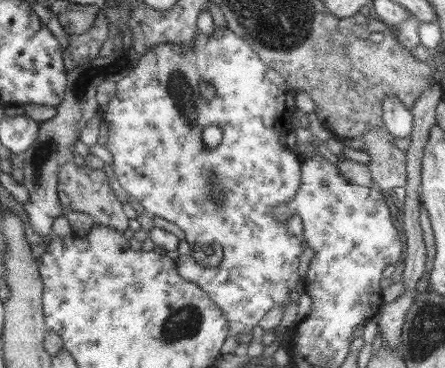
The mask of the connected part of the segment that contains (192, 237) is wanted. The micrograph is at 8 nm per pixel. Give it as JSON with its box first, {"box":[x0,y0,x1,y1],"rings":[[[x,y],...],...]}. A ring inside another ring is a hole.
{"box":[102,26,303,338],"rings":[[[214,26],[213,37],[205,37],[205,35],[198,33],[198,37],[194,44],[156,44],[149,48],[149,50],[141,57],[127,77],[115,82],[116,92],[112,100],[104,106],[102,121],[107,126],[107,142],[105,147],[109,153],[113,155],[112,167],[117,175],[117,182],[130,194],[133,199],[137,200],[141,206],[147,211],[147,215],[151,218],[163,218],[173,224],[176,224],[183,232],[185,232],[185,240],[193,246],[208,246],[211,244],[219,244],[223,248],[223,258],[217,267],[202,267],[198,265],[195,260],[184,258],[179,255],[176,260],[176,267],[181,275],[181,278],[196,284],[201,290],[210,296],[210,299],[224,312],[225,318],[228,320],[230,326],[231,338],[235,338],[239,333],[249,334],[251,330],[260,322],[262,316],[265,316],[269,309],[276,306],[287,306],[289,304],[290,292],[295,289],[295,286],[300,280],[297,273],[299,268],[299,256],[303,252],[301,243],[303,242],[303,220],[301,217],[293,214],[285,222],[278,222],[273,218],[273,207],[276,204],[288,203],[298,191],[301,184],[301,161],[299,155],[293,154],[289,150],[285,150],[281,145],[281,135],[283,132],[289,134],[293,132],[293,119],[296,115],[296,92],[289,82],[285,81],[273,68],[265,65],[264,62],[255,54],[255,51],[243,40],[237,36],[227,26],[220,29]],[[207,84],[215,90],[215,98],[213,100],[205,100],[201,98],[199,92],[200,86]],[[209,125],[217,125],[223,130],[223,140],[217,148],[205,148],[203,144],[203,130]]]}

